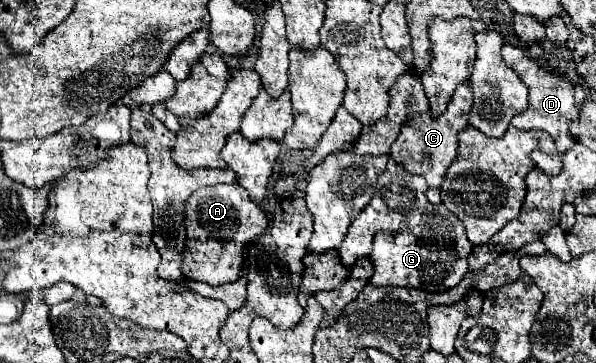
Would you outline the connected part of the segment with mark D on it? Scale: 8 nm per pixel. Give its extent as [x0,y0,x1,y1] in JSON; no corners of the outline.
[503,44,579,174]

